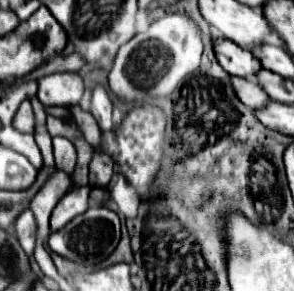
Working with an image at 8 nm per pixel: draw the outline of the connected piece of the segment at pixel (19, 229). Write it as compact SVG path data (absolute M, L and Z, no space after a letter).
M26 209L16 217L16 235L18 235L22 247L26 249L26 255L30 257L34 253L34 245L36 245L36 219L34 219L32 209Z

